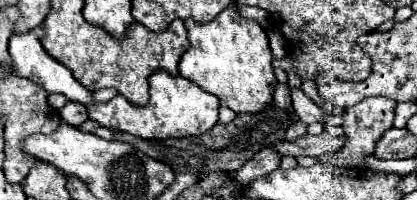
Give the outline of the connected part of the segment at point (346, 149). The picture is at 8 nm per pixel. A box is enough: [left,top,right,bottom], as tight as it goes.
[320,98,396,166]

